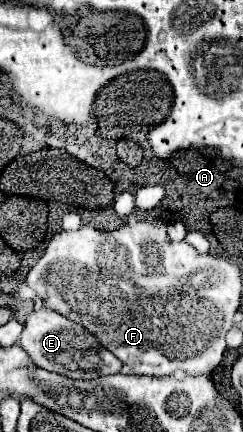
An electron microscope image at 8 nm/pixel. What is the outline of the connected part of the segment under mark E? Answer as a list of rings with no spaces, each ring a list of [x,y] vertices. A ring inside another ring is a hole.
[[[52,310],[30,312],[18,344],[30,354],[36,366],[68,378],[92,380],[108,374],[118,374],[122,370],[122,362],[114,354],[108,354],[108,350],[88,330]]]

